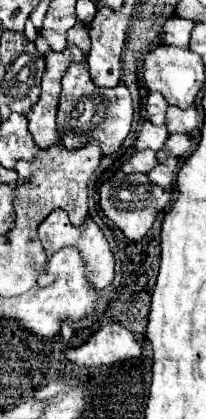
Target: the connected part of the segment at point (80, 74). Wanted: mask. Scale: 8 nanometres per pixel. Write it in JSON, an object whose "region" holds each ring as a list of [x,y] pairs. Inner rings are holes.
{"region":[[[72,63],[66,75],[62,77],[62,95],[58,105],[58,135],[62,145],[68,149],[80,149],[90,143],[90,139],[100,143],[104,155],[112,155],[124,143],[132,123],[132,99],[130,91],[124,85],[112,89],[96,87],[90,81],[88,63]]]}

